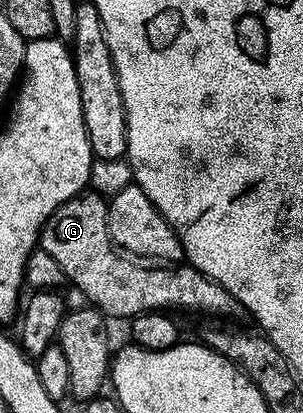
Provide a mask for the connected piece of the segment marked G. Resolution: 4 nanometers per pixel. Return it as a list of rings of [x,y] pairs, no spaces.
[[[82,192],[77,195],[77,197],[67,200],[63,205],[60,206],[50,216],[47,221],[45,221],[45,227],[41,230],[41,236],[39,239],[40,249],[43,249],[47,252],[47,256],[51,256],[51,260],[55,260],[55,264],[59,264],[59,268],[63,268],[66,279],[70,283],[74,282],[75,285],[81,289],[81,294],[85,297],[84,301],[88,305],[98,309],[102,314],[105,315],[106,319],[113,320],[113,318],[125,318],[124,320],[131,320],[136,316],[136,314],[143,314],[147,310],[160,310],[162,312],[168,311],[170,308],[168,306],[178,306],[181,310],[206,310],[209,314],[222,314],[225,318],[237,318],[242,317],[243,308],[239,304],[239,300],[235,300],[235,296],[231,296],[231,292],[227,292],[227,288],[223,288],[217,282],[213,282],[206,274],[199,273],[194,266],[188,264],[177,264],[172,268],[162,268],[160,265],[153,264],[153,266],[148,270],[148,265],[142,264],[140,261],[134,260],[132,257],[123,256],[120,249],[114,248],[111,245],[111,239],[107,233],[107,223],[109,220],[109,208],[106,202],[106,199],[102,195],[96,192]]]

